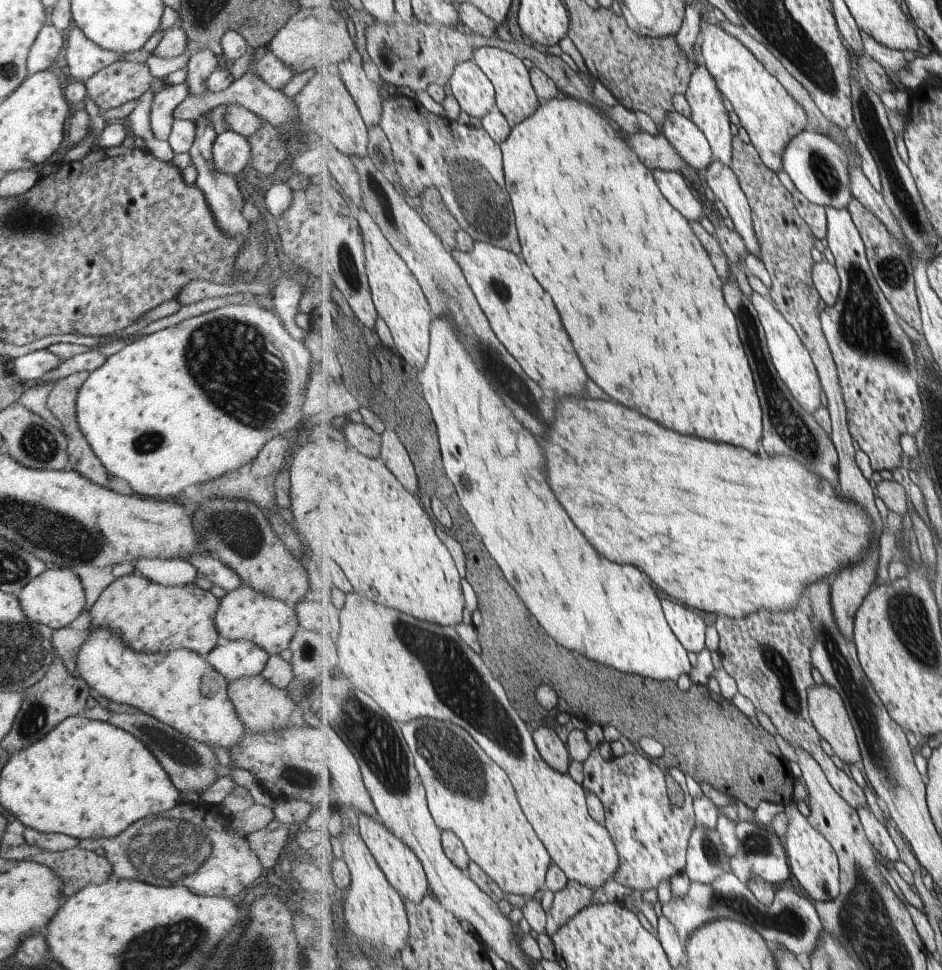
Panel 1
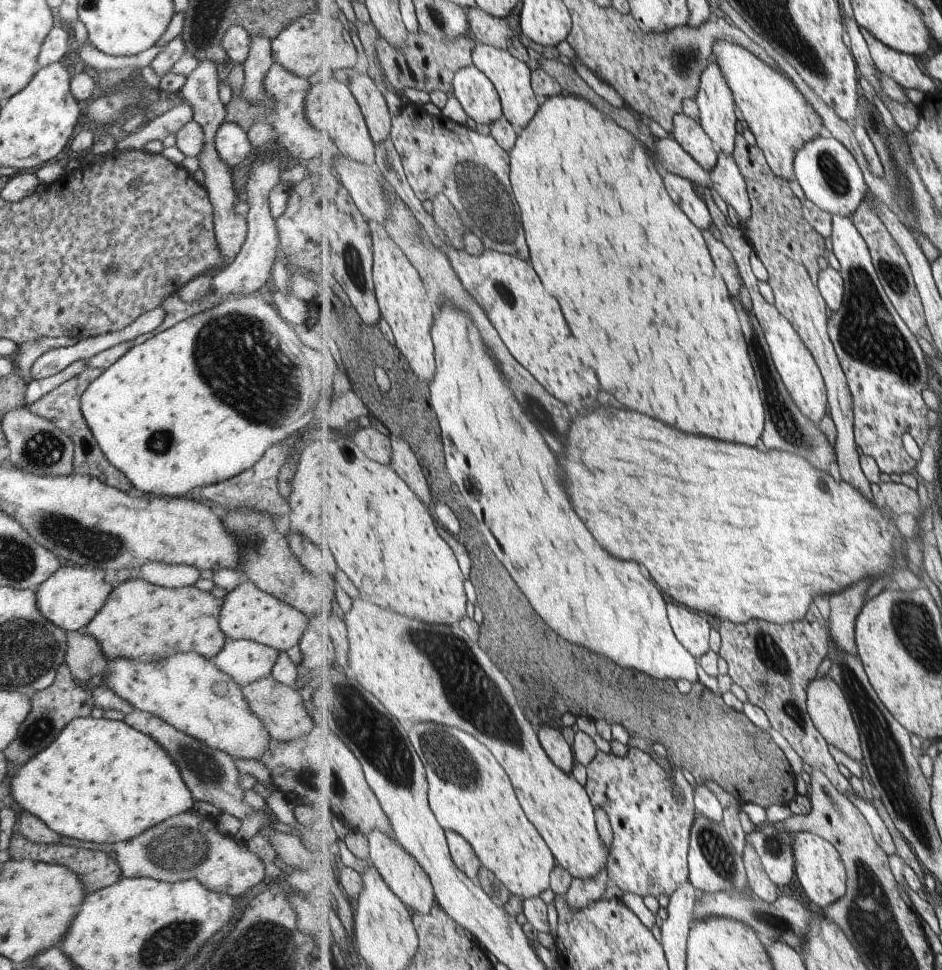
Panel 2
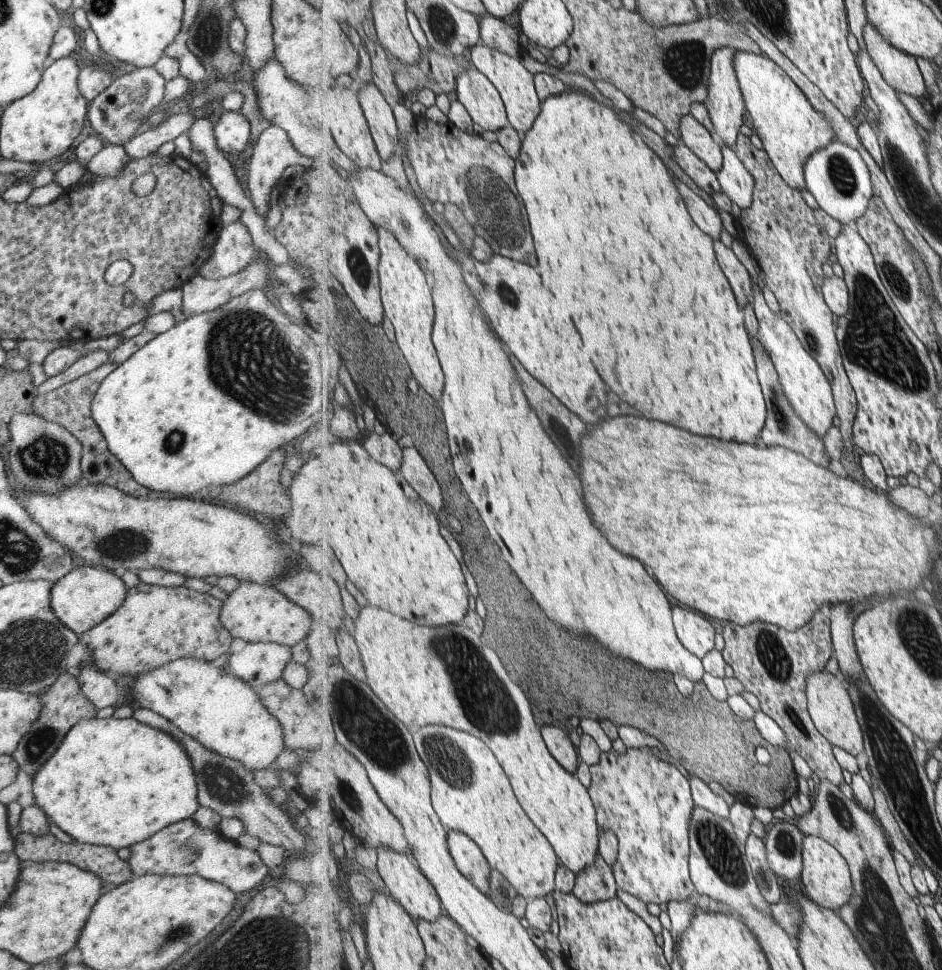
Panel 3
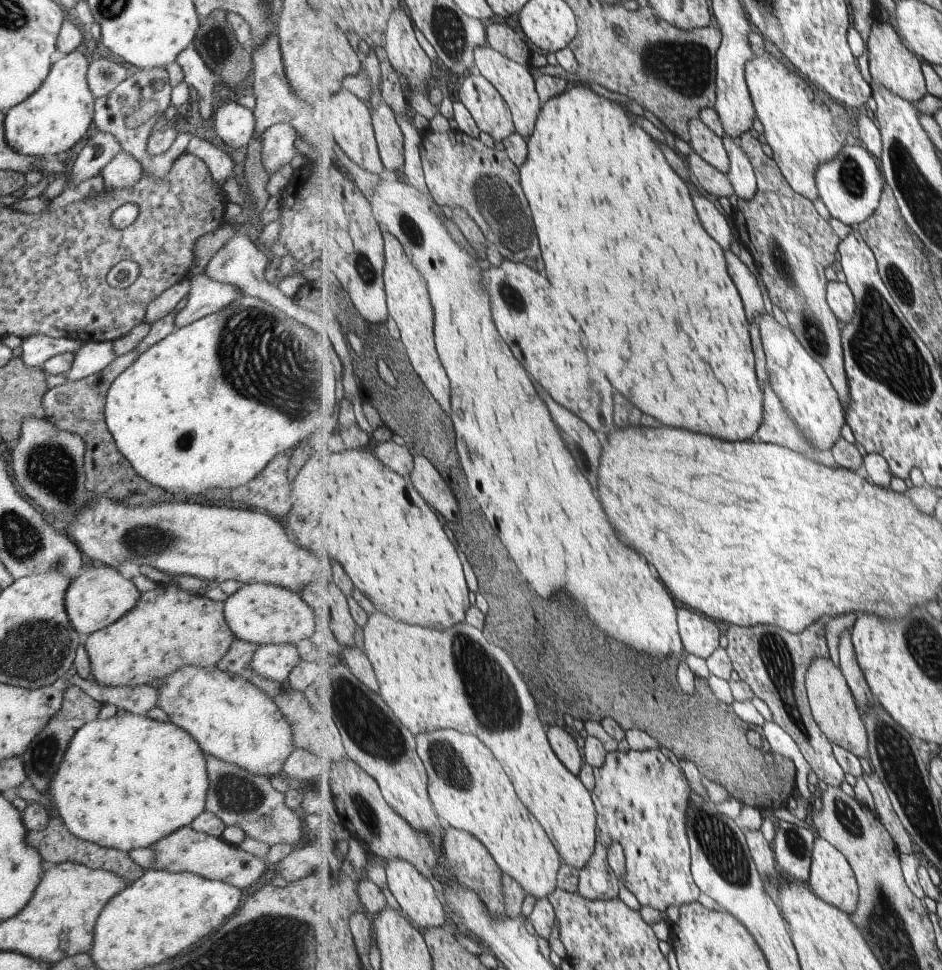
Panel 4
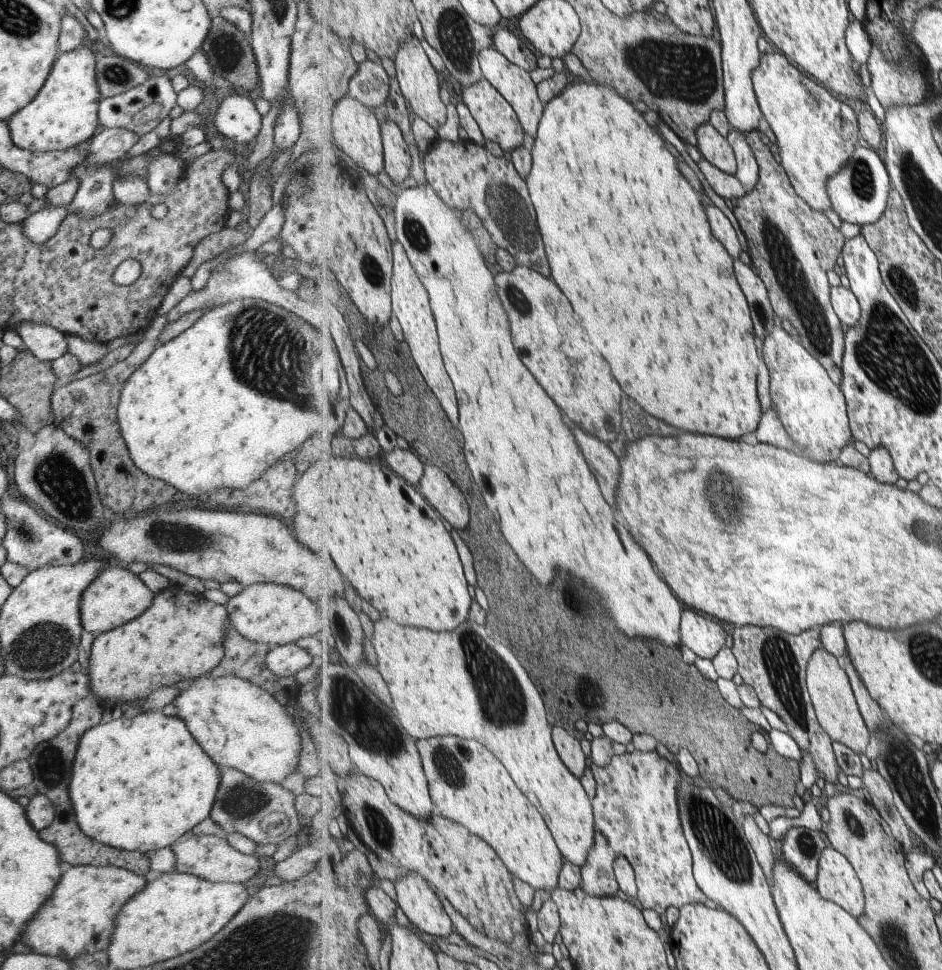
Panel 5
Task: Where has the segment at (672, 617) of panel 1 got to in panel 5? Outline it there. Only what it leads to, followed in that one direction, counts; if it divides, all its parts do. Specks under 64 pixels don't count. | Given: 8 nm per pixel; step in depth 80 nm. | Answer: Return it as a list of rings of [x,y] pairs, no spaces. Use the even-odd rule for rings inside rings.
[[[685,608],[682,613],[682,644],[700,659],[712,659],[727,642],[725,628],[708,615]]]

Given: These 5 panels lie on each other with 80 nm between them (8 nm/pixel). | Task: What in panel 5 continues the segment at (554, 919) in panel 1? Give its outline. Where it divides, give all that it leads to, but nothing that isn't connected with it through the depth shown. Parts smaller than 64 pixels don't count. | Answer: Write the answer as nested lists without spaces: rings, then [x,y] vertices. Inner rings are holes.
[[[633,751],[631,754],[625,752],[621,756],[614,755],[611,764],[605,767],[593,764],[591,759],[588,763],[597,782],[597,793],[592,799],[597,838],[594,849],[591,850],[590,857],[581,870],[583,890],[593,896],[616,896],[617,890],[621,889],[616,880],[615,860],[619,856],[625,856],[634,869],[637,896],[643,908],[665,915],[667,908],[671,906],[680,910],[687,904],[706,904],[708,897],[695,879],[691,850],[685,840],[681,816],[679,816],[679,798],[677,797],[684,781],[684,775],[679,766],[665,759],[658,751]]]

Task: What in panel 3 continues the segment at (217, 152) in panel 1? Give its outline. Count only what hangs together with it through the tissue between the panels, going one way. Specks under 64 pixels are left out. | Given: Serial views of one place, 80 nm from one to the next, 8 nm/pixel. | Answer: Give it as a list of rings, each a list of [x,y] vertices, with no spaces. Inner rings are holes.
[[[222,110],[217,122],[212,126],[216,148],[226,154],[243,152],[248,144],[249,124],[238,111]]]

